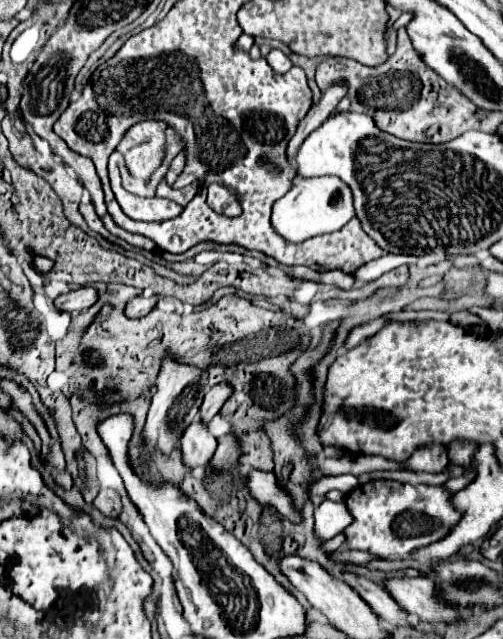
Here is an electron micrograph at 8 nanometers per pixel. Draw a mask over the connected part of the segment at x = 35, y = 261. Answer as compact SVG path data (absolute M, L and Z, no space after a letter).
M32 254L32 266L34 266L38 272L48 274L48 272L52 270L54 262L52 262L50 258L44 258L44 256L36 256L36 254Z

